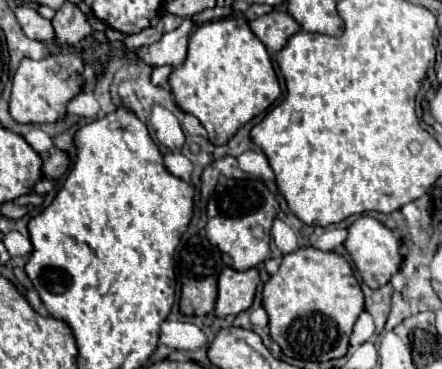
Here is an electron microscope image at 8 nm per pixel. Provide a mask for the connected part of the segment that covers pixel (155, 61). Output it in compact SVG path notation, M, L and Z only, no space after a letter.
M183 19L183 23L175 31L165 33L153 45L141 47L137 55L143 61L147 61L147 65L151 65L151 67L161 67L161 65L177 67L177 65L181 65L187 57L187 41L189 41L191 27L193 27L191 19Z

